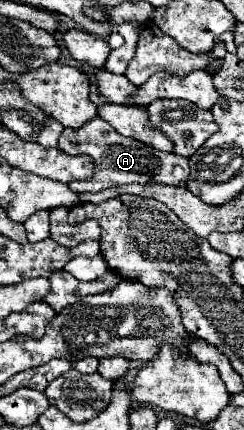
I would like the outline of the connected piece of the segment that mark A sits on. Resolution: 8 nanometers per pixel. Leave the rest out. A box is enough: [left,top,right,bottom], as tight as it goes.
[59,117,189,193]

